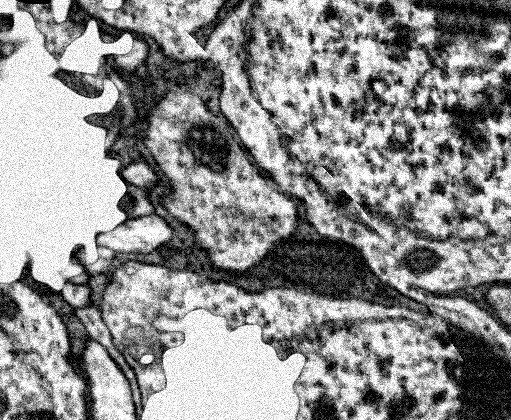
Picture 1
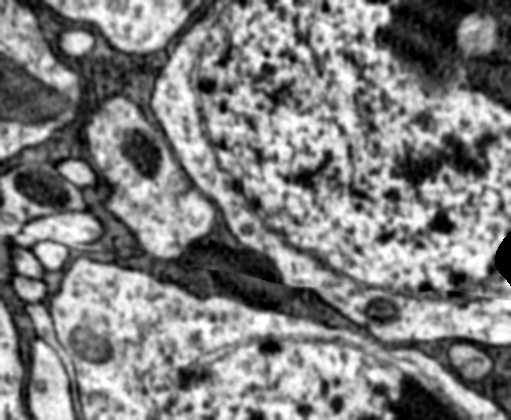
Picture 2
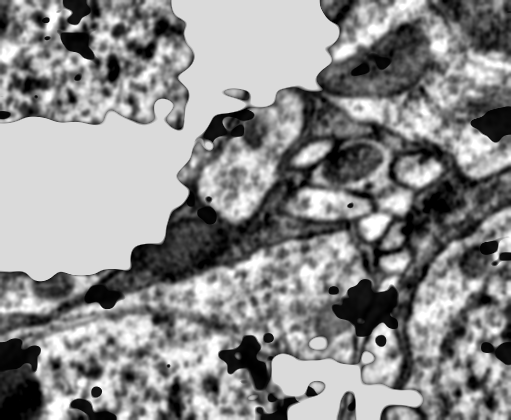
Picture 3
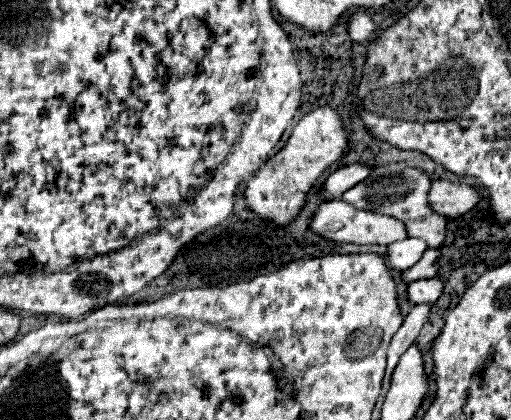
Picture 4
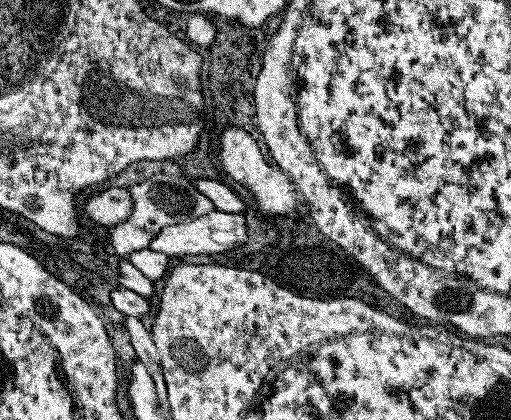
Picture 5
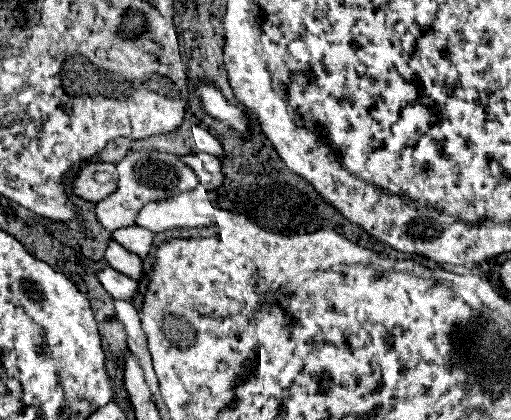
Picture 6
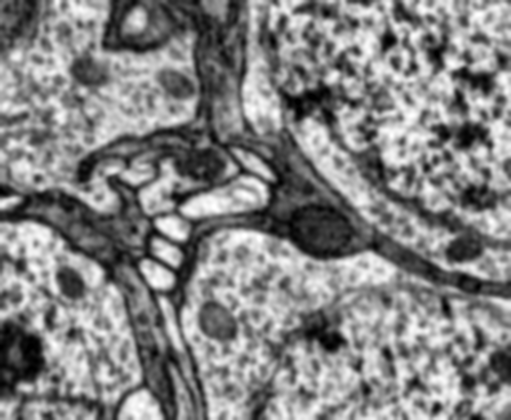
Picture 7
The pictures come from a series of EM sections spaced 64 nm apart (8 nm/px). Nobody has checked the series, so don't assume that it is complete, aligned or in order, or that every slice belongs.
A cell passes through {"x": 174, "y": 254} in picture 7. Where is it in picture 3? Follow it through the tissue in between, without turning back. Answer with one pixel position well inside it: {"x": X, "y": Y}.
{"x": 396, "y": 237}

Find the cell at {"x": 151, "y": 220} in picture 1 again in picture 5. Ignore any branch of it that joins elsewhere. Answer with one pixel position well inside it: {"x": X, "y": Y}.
{"x": 215, "y": 235}

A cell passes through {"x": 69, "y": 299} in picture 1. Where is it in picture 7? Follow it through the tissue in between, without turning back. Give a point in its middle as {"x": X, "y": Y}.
{"x": 160, "y": 278}

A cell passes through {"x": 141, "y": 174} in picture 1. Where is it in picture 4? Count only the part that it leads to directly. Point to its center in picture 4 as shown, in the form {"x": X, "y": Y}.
{"x": 345, "y": 178}

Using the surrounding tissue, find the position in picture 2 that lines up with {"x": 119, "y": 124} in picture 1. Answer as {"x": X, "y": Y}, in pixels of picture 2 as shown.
{"x": 51, "y": 115}

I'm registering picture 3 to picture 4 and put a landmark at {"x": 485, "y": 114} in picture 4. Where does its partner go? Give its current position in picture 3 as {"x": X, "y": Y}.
{"x": 434, "y": 85}

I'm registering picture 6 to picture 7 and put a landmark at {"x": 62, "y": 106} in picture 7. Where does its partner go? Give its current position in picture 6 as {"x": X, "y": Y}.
{"x": 58, "y": 113}

